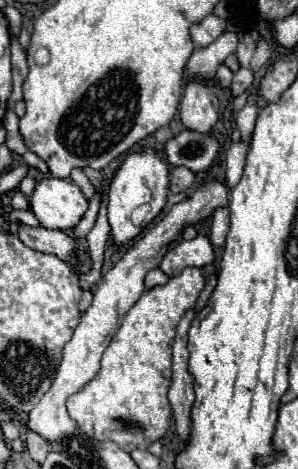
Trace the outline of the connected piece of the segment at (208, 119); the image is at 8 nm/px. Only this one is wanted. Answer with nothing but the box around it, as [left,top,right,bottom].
[180,79,219,133]

